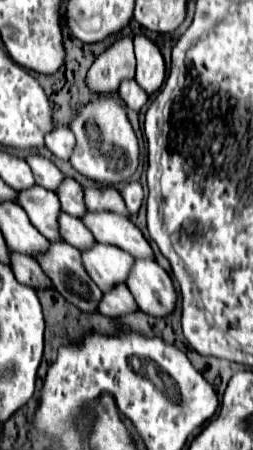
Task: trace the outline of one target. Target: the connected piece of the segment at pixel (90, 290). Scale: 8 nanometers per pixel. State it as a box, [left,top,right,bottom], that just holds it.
[33,240,103,312]

